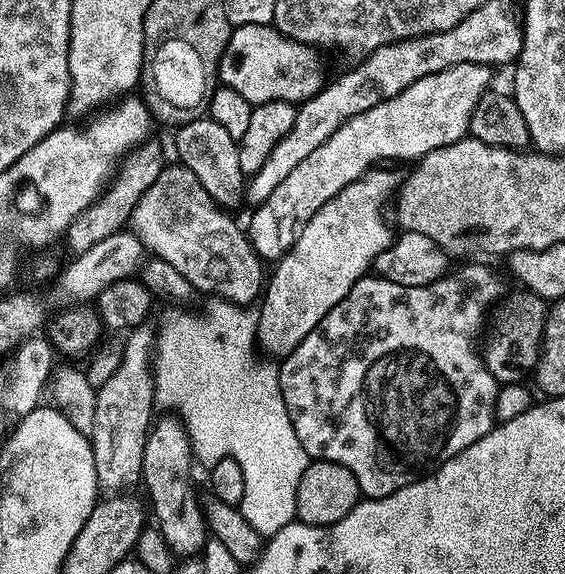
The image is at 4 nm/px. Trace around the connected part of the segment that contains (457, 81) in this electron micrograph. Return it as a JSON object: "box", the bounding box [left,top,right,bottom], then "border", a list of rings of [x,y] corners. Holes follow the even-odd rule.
{"box":[247,63,491,258],"border":[[[459,63],[459,71],[455,71],[453,75],[455,75],[455,79],[453,79],[453,119],[437,119],[437,123],[439,125],[433,125],[433,127],[439,127],[439,131],[437,133],[433,133],[433,135],[387,135],[385,131],[381,131],[381,135],[363,135],[361,133],[361,119],[357,121],[355,119],[355,123],[349,122],[349,127],[343,127],[343,131],[339,131],[339,135],[335,135],[335,139],[331,139],[331,143],[323,142],[321,144],[321,151],[311,151],[311,159],[303,159],[299,163],[299,167],[295,167],[295,171],[291,171],[291,175],[287,175],[287,179],[283,179],[283,183],[279,183],[279,187],[275,187],[275,191],[271,191],[271,195],[268,197],[267,200],[260,202],[256,206],[257,209],[253,213],[253,218],[250,219],[249,225],[247,224],[247,236],[256,252],[258,254],[264,255],[266,253],[267,256],[276,258],[278,255],[284,254],[286,250],[288,250],[289,246],[293,244],[294,241],[297,240],[297,234],[301,232],[301,226],[307,224],[309,220],[311,219],[311,215],[315,215],[315,211],[319,211],[319,207],[323,207],[323,203],[327,203],[330,199],[332,199],[335,195],[339,193],[343,189],[343,187],[350,185],[351,182],[353,182],[355,179],[362,176],[362,174],[369,172],[370,169],[374,168],[378,164],[377,161],[380,159],[380,157],[398,157],[399,160],[405,161],[408,159],[408,157],[421,157],[424,158],[429,153],[435,151],[436,149],[442,149],[444,145],[453,145],[456,141],[462,140],[466,136],[466,134],[469,133],[469,116],[471,116],[471,113],[473,111],[473,108],[476,107],[476,103],[478,100],[480,100],[483,93],[486,92],[487,86],[485,84],[489,81],[489,73],[491,73],[490,66],[487,65],[472,65],[471,63]],[[351,135],[359,135],[359,137],[365,137],[363,139],[363,143],[359,145],[359,151],[357,153],[349,153],[347,151],[347,137],[351,137]]]}

